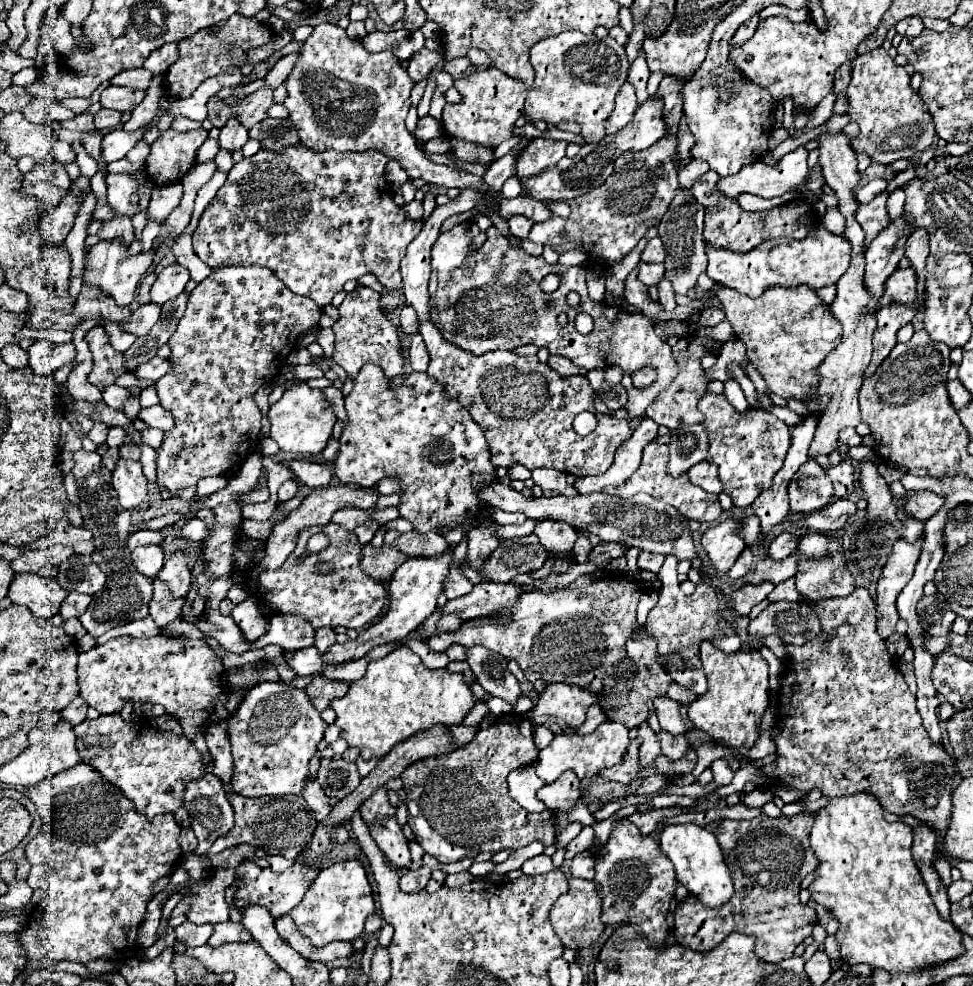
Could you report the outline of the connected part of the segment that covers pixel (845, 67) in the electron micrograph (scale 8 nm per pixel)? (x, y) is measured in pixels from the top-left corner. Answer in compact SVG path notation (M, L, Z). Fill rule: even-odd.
M851 61L843 63L843 65L839 67L839 71L835 73L835 87L833 87L833 93L845 91L847 85L849 85L849 81L851 81Z

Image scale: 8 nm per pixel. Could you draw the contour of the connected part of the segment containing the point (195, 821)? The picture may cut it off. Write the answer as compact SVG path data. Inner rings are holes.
M207 773L207 775L203 775L203 777L199 777L199 779L191 781L191 783L187 783L183 807L187 809L189 819L191 819L191 829L195 831L195 837L199 839L199 845L193 851L195 855L203 855L219 837L227 835L229 829L233 827L233 807L227 801L227 795L223 791L221 781L213 773Z

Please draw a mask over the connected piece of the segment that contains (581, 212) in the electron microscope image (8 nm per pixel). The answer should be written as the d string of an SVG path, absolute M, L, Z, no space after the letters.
M671 135L659 139L649 149L625 151L615 159L613 173L603 185L569 203L571 215L567 219L553 215L543 223L535 223L529 241L539 245L551 243L557 253L581 249L589 261L595 261L595 265L619 263L645 237L647 229L659 223L679 189L677 169L671 159L675 151L677 139L671 139Z

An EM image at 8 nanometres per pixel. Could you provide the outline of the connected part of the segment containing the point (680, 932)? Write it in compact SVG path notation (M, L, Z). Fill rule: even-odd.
M761 813L747 821L719 821L715 835L733 875L735 895L719 909L705 907L695 895L681 901L675 911L673 929L677 943L693 951L711 951L729 933L737 931L757 939L757 957L763 963L781 963L793 957L795 947L811 935L817 923L815 909L799 901L801 881L819 865L809 845L813 821L813 813L797 813L793 817L781 815L777 819Z

